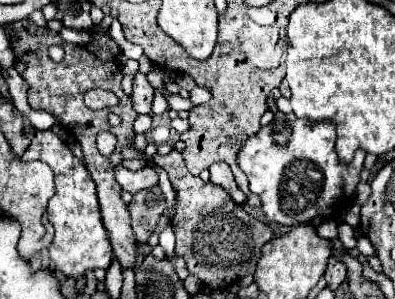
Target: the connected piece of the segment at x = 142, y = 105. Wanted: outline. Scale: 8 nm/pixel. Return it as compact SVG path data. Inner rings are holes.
M136 74L134 76L134 92L132 92L132 106L138 114L150 114L150 106L152 106L152 98L154 98L154 88L148 84L144 74Z

